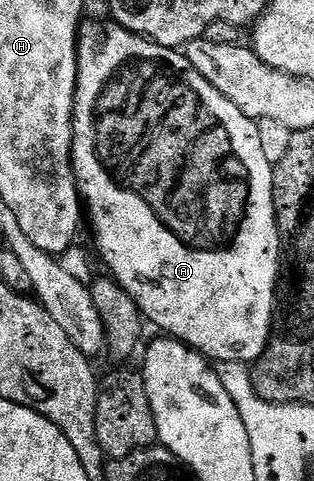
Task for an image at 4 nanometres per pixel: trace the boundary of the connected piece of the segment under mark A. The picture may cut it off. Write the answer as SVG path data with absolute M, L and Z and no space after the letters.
M85 21L81 24L80 31L77 32L77 88L75 89L75 109L73 110L73 172L77 178L77 189L81 193L84 206L87 208L87 219L93 222L93 235L97 238L97 247L101 250L101 259L109 266L108 274L115 282L127 292L139 305L142 316L149 319L158 327L158 332L172 337L178 343L185 343L192 347L194 351L204 355L206 359L214 364L219 363L244 363L252 365L261 358L262 353L267 349L270 335L274 329L275 304L279 299L279 276L283 271L283 242L280 229L277 226L277 210L273 204L273 169L274 164L267 161L267 156L263 154L263 144L259 141L259 129L257 123L251 117L247 117L207 77L203 77L191 65L191 61L180 50L172 47L164 47L158 43L152 43L149 39L144 39L141 35L136 35L128 31L126 27L120 27L118 23L112 21Z

